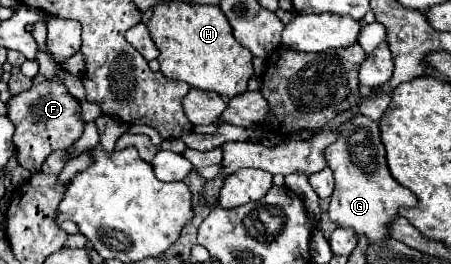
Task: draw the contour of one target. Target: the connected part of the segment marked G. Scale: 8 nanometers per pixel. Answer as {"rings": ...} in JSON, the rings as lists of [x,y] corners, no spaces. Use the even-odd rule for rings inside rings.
{"rings":[[[355,115],[341,129],[339,139],[327,147],[325,151],[327,163],[335,175],[335,191],[329,203],[329,219],[339,227],[353,229],[355,235],[365,235],[367,241],[383,243],[391,239],[391,223],[399,217],[401,209],[417,207],[417,197],[399,185],[385,159],[385,145],[381,141],[381,133],[375,121],[365,115]]]}

